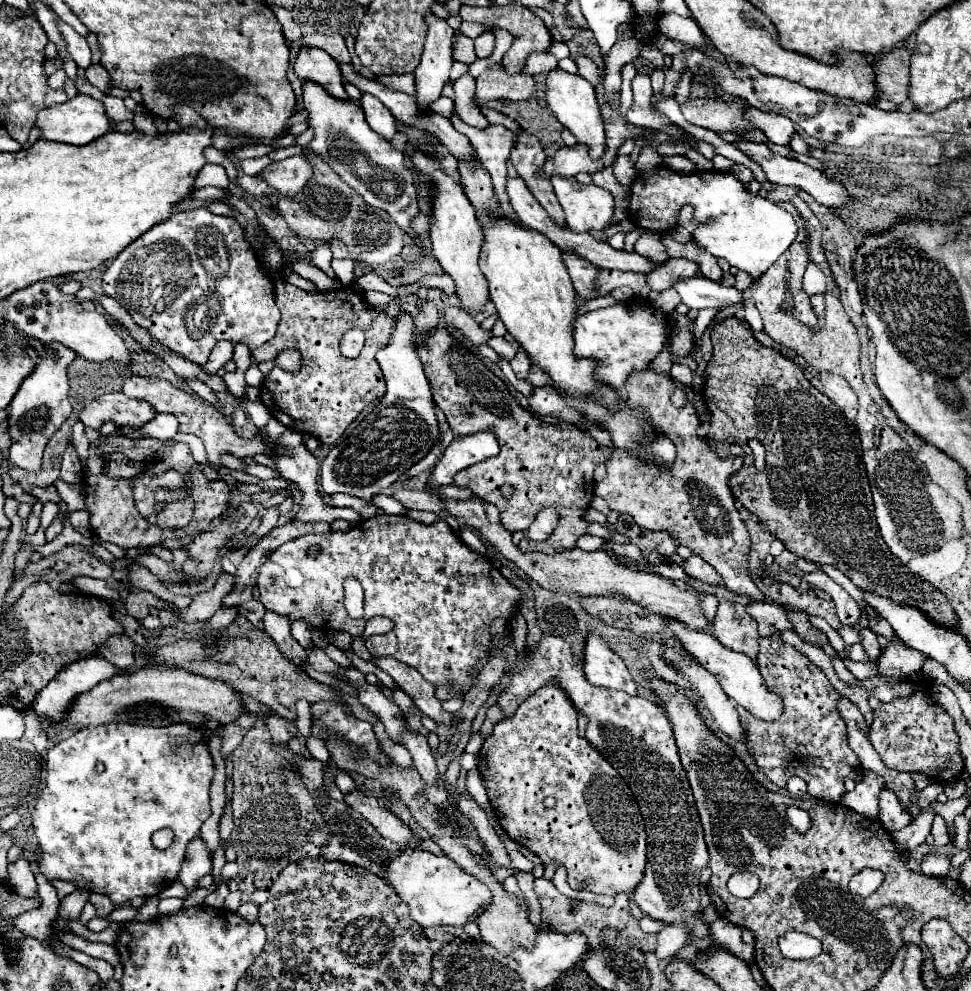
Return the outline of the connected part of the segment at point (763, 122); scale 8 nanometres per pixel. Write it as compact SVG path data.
M752 109L750 117L752 117L752 123L756 125L756 129L760 129L770 143L788 145L790 137L796 133L796 125L786 117L760 113L758 109Z

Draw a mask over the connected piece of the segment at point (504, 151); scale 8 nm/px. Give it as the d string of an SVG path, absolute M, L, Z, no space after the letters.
M456 113L452 117L452 125L470 139L482 167L490 173L494 193L496 193L496 197L500 201L500 211L504 213L504 217L508 217L514 223L522 225L516 211L508 203L508 195L506 195L506 189L504 189L506 171L500 171L500 169L506 167L506 159L510 157L512 147L516 145L516 133L502 127L502 125L490 125L488 129L476 129L476 127L466 125L462 119L458 119Z

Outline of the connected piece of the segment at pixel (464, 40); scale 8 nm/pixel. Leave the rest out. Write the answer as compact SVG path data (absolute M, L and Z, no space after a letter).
M460 35L458 43L456 43L456 47L454 47L454 55L452 55L452 57L454 57L454 61L462 61L462 63L466 63L466 65L474 63L474 61L476 61L476 53L474 53L474 43L472 43L472 39Z

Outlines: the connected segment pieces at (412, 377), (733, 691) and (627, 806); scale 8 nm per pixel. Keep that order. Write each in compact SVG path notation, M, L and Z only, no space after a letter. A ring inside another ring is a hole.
M398 301L370 305L370 309L388 319L398 317L398 327L390 333L386 347L376 353L387 390L383 398L360 417L362 421L336 441L320 467L320 487L326 495L348 493L364 501L372 501L374 495L402 479L404 473L432 449L440 435L428 379L414 345L414 317ZM392 405L402 405L406 409L392 409Z
M670 623L670 629L674 633L674 637L684 645L684 649L688 653L692 653L700 663L704 663L704 667L714 673L722 685L722 689L726 691L726 695L740 707L744 707L746 711L750 711L752 715L756 715L762 721L778 721L780 715L784 713L784 703L780 699L778 693L774 693L772 687L768 687L768 683L764 681L762 673L758 671L758 665L746 657L744 653L736 653L726 649L716 637L712 637L710 633L698 633L694 629L686 629L682 623Z
M550 681L548 685L540 687L536 693L532 693L528 699L524 699L514 717L512 719L506 719L506 721L500 721L494 725L494 731L490 737L486 737L482 749L480 749L480 755L478 755L478 771L482 773L486 785L488 785L488 795L490 795L490 803L494 807L494 813L498 817L498 823L502 825L502 829L510 835L510 839L514 839L516 843L520 843L522 847L528 847L532 853L536 853L542 863L546 865L548 861L558 861L558 865L564 865L566 871L568 871L568 883L572 889L584 889L586 891L592 891L592 893L602 893L602 895L616 895L620 891L624 893L630 893L638 883L640 883L640 877L644 873L644 861L646 861L646 831L644 831L644 821L642 821L642 815L640 815L640 809L638 809L638 803L630 791L630 787L622 781L622 777L618 775L618 771L608 763L608 759L586 739L586 737L580 737L578 735L578 709L576 705L572 703L572 699L568 697L568 693L556 683L556 681ZM552 795L556 799L556 805L552 809L546 809L544 807L544 797Z

